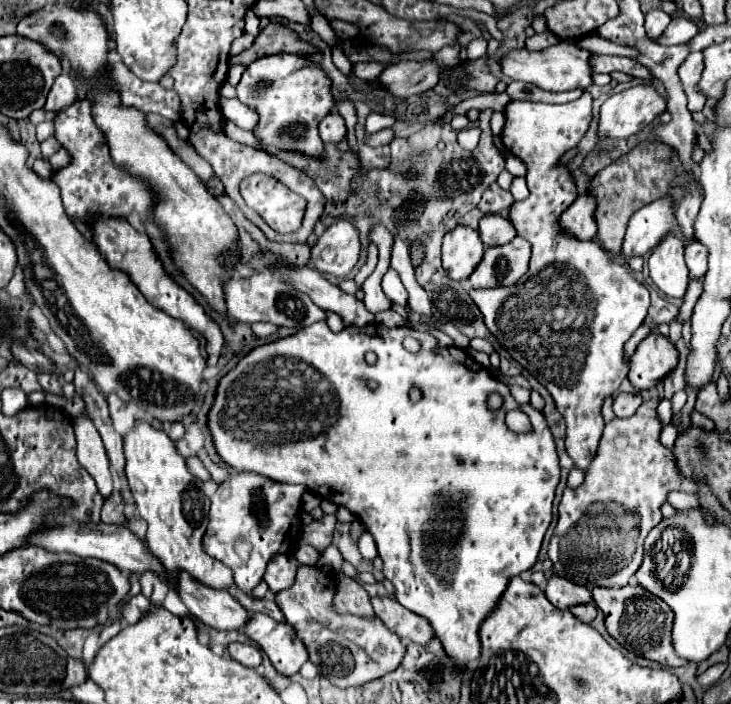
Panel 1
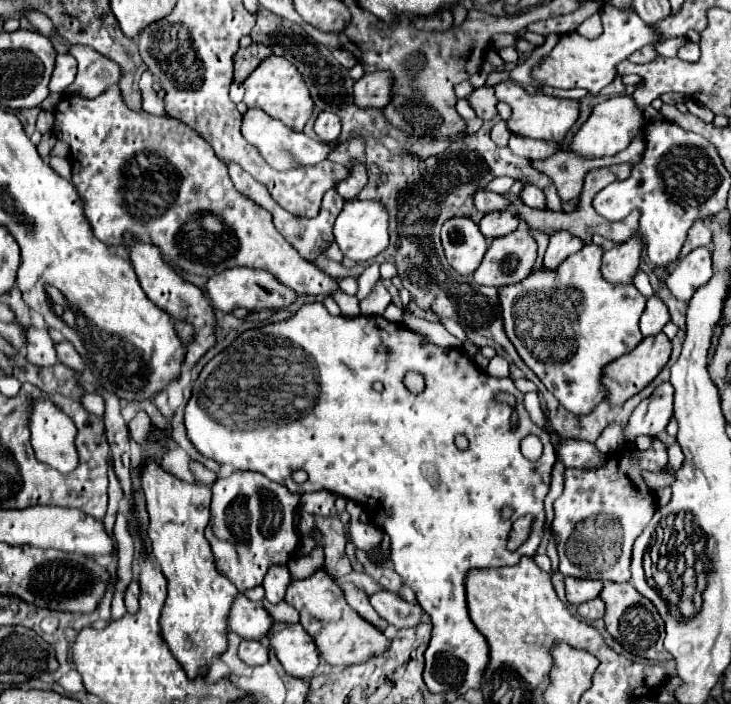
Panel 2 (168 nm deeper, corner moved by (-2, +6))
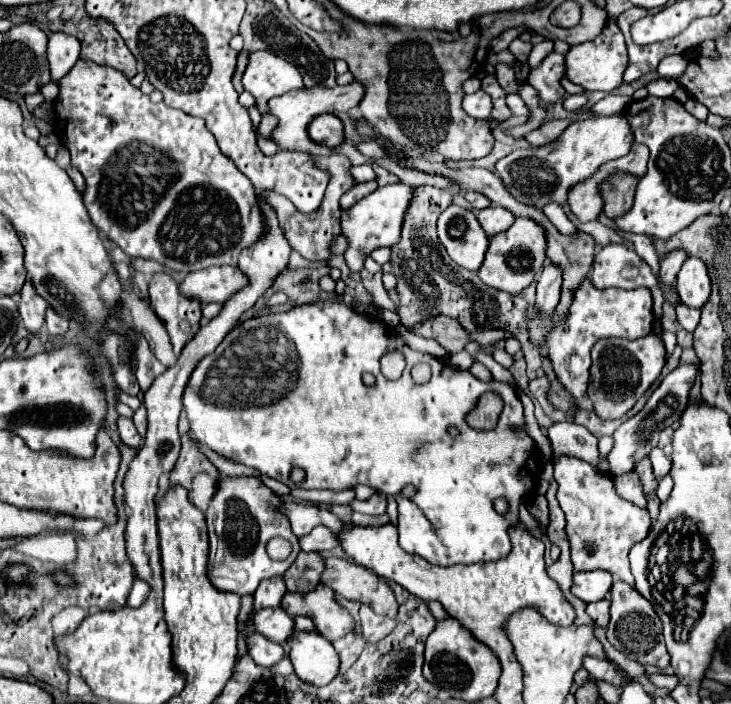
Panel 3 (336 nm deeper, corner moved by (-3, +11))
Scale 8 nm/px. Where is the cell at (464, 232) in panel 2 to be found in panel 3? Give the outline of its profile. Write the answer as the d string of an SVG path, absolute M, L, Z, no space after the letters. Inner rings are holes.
M450 204L438 218L438 238L458 266L474 272L482 266L488 236L472 210Z

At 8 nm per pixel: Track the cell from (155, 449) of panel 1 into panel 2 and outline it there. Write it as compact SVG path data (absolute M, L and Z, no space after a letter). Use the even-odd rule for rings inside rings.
M157 461L143 463L141 489L149 509L151 553L161 563L169 589L161 617L163 637L189 677L195 677L207 673L211 657L227 649L227 613L237 595L235 585L219 573L211 547L203 537L209 521L211 489L171 475Z

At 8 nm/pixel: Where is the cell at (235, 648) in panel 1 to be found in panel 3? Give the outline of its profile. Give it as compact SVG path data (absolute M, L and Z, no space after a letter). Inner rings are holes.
M252 634L248 638L248 652L252 656L252 660L260 666L272 668L276 662L280 662L286 656L286 648L282 644L276 644L268 638L264 638L262 634Z

